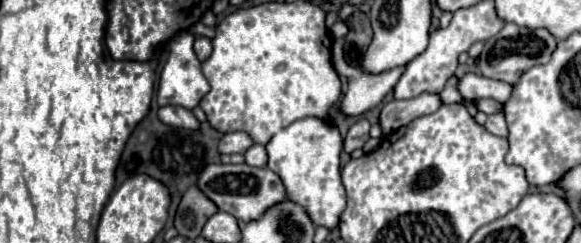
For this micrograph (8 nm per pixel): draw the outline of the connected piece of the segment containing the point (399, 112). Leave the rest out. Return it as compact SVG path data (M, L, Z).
M421 94L417 98L409 100L391 100L383 106L379 114L379 124L383 130L383 136L395 132L397 128L403 128L411 120L431 114L441 106L441 100L437 94Z

